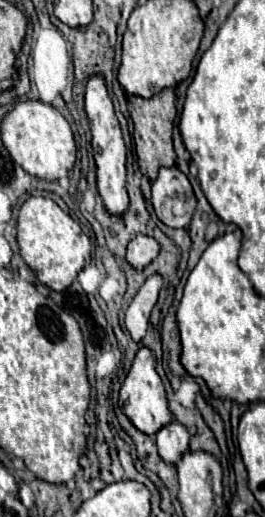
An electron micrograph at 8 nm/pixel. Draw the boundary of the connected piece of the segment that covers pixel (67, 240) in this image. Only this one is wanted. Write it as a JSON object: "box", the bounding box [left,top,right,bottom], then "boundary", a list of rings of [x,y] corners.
{"box":[16,196,91,292],"boundary":[[[30,196],[20,208],[16,228],[20,256],[36,272],[38,280],[56,292],[64,292],[91,260],[90,237],[50,198]]]}

